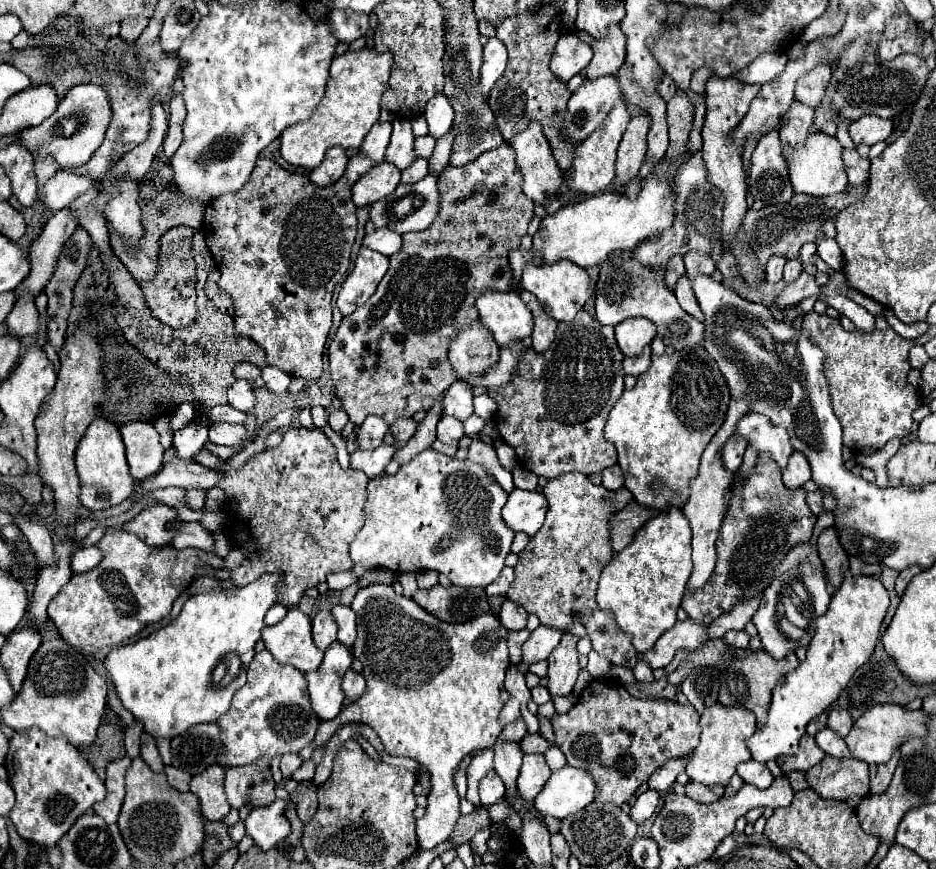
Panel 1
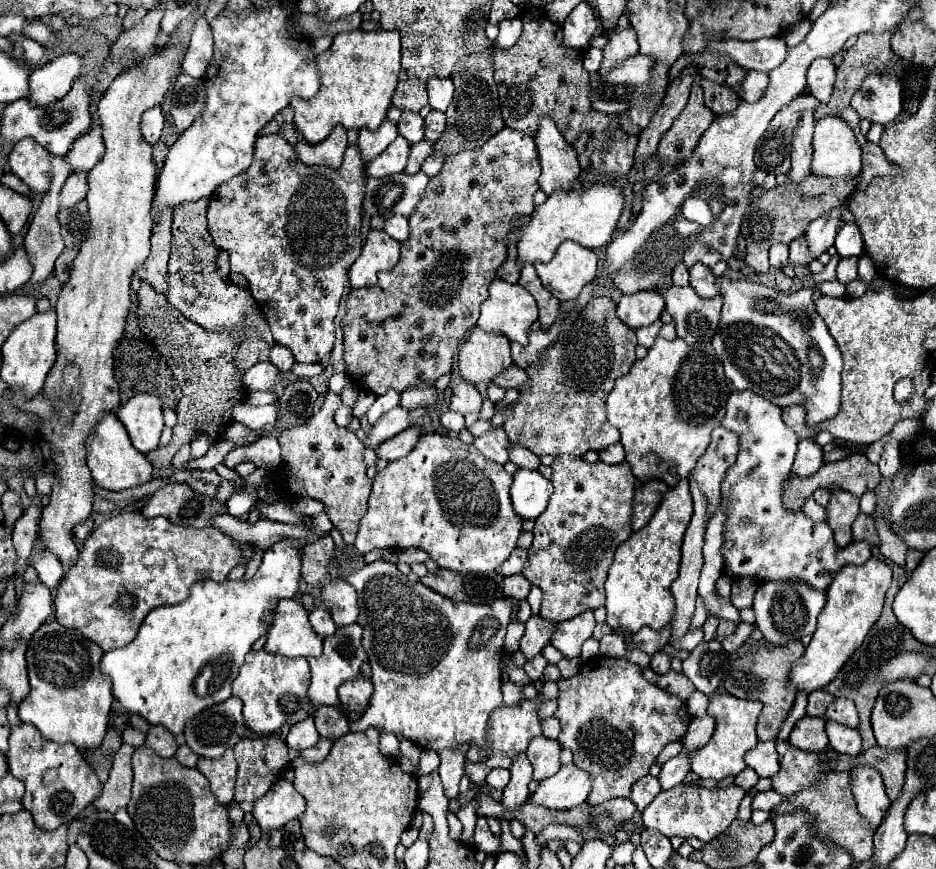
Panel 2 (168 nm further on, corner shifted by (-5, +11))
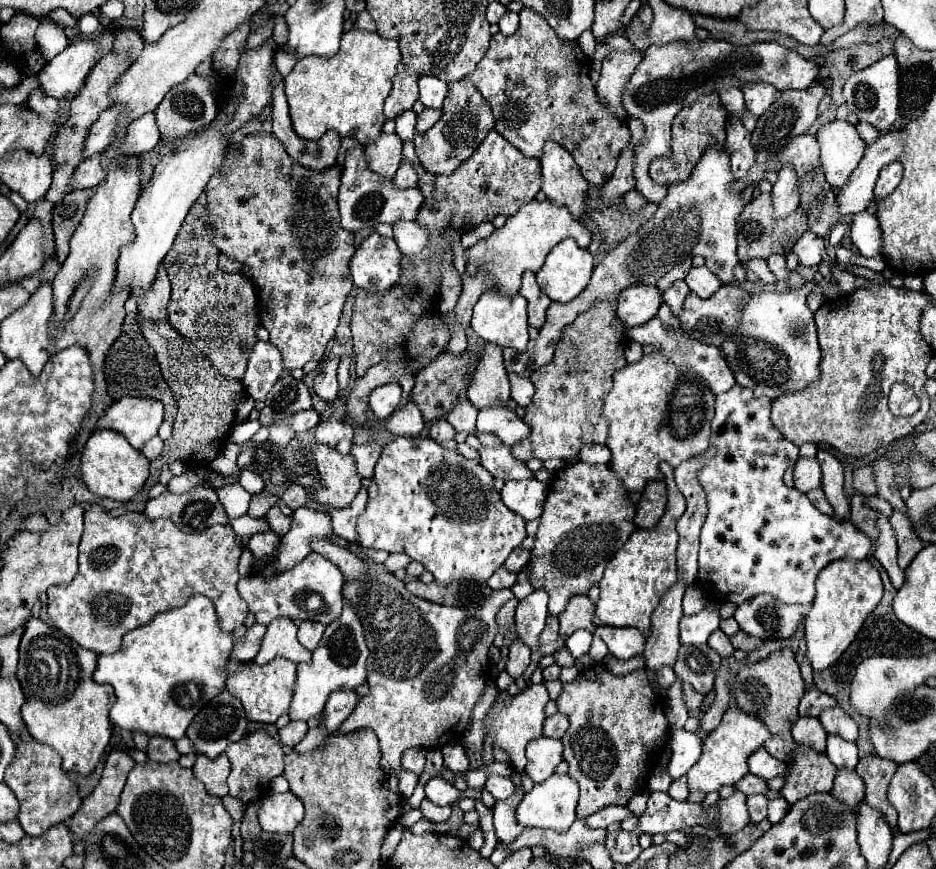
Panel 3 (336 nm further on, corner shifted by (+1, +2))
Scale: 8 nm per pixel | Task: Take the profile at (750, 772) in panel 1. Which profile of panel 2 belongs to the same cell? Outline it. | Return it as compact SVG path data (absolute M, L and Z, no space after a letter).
M758 742L756 748L752 748L746 754L746 766L750 766L760 778L770 778L778 772L778 754L776 754L776 742Z

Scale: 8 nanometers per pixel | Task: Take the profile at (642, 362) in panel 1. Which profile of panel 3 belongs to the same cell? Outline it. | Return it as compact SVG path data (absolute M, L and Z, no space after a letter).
M652 317L648 323L632 327L628 335L630 335L630 339L638 341L640 345L656 345L666 355L670 355L670 357L674 355L674 365L682 367L682 371L690 371L690 373L700 375L708 383L708 387L712 389L714 395L720 395L720 393L728 391L736 383L734 373L730 371L730 367L726 363L726 357L722 355L722 349L716 347L716 345L706 345L706 343L698 343L696 339L690 339L686 335L686 331L682 331L682 327L670 327L668 329L658 317Z

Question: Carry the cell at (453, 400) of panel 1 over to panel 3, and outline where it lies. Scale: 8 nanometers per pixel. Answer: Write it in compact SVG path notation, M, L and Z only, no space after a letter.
M460 401L446 419L452 423L452 427L456 431L474 433L476 431L476 415L478 415L478 409L470 401Z

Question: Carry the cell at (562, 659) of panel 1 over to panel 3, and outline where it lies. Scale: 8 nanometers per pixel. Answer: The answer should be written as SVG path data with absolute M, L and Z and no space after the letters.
M574 595L566 609L558 615L560 621L560 635L564 639L568 639L574 631L578 629L586 629L586 631L594 631L594 623L592 623L592 615L594 615L594 603L590 601L588 595Z

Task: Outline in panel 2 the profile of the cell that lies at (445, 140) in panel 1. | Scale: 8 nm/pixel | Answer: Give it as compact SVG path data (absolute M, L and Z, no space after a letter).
M432 154L424 164L422 164L422 172L428 176L436 176L442 170L444 164L444 156L442 154Z

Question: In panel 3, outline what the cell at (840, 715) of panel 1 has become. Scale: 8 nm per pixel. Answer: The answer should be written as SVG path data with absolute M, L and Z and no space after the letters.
M832 707L832 709L822 711L820 723L830 735L840 735L846 741L856 741L858 739L858 725L840 707Z

